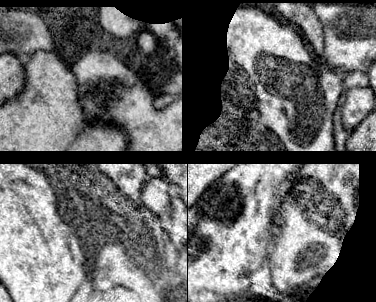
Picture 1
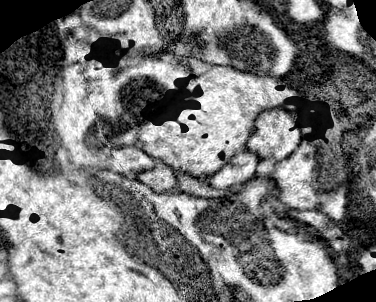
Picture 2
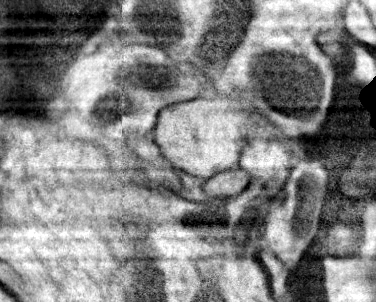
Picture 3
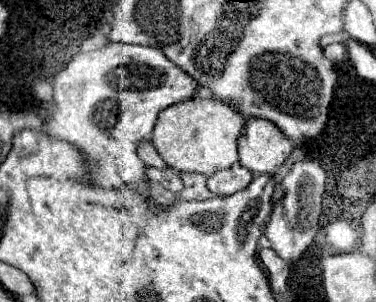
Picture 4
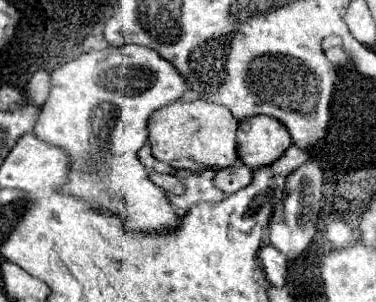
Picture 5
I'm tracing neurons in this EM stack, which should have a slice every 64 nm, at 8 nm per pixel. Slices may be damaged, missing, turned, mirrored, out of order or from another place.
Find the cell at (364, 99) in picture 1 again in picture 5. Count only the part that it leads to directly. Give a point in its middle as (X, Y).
(238, 177)

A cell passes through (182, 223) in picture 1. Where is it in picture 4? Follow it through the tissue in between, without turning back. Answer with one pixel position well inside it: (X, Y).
(146, 152)

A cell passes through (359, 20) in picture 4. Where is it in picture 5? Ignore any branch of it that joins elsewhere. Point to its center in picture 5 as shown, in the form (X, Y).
(359, 21)

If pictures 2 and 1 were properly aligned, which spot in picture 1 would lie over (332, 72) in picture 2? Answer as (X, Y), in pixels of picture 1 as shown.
(77, 16)

